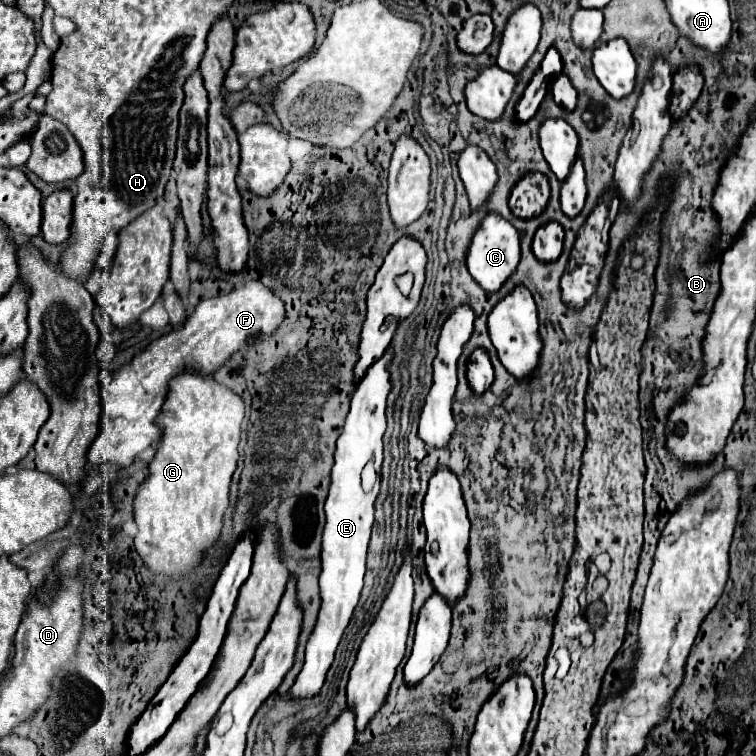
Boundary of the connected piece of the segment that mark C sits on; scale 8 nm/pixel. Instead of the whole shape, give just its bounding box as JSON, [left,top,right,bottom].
[466,215,520,293]

